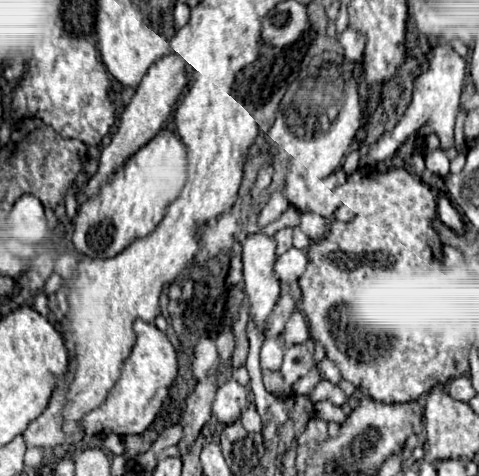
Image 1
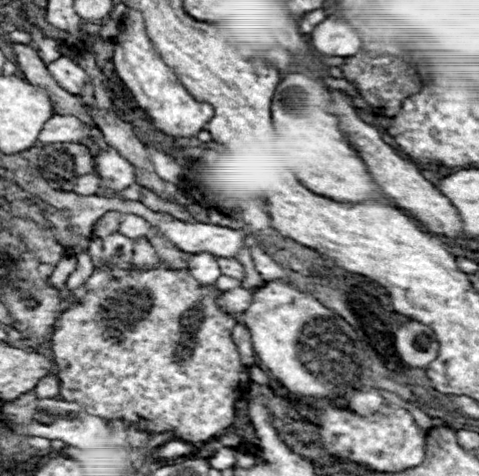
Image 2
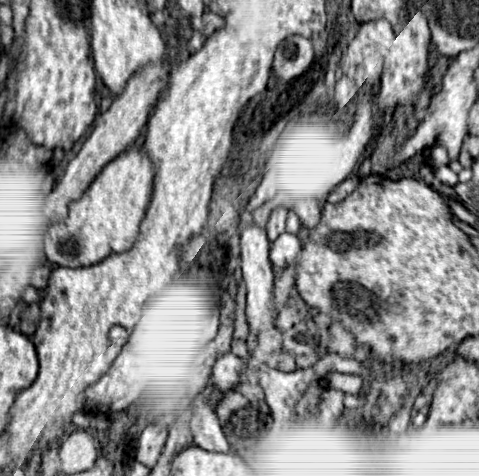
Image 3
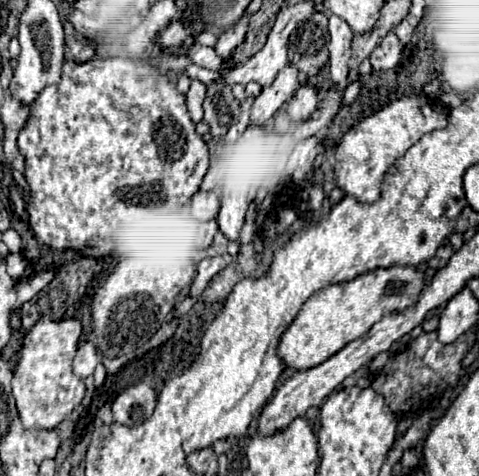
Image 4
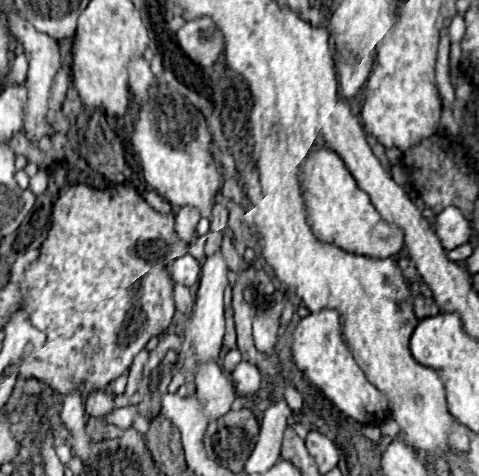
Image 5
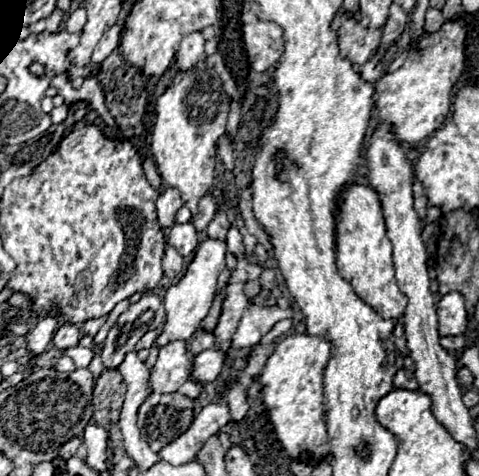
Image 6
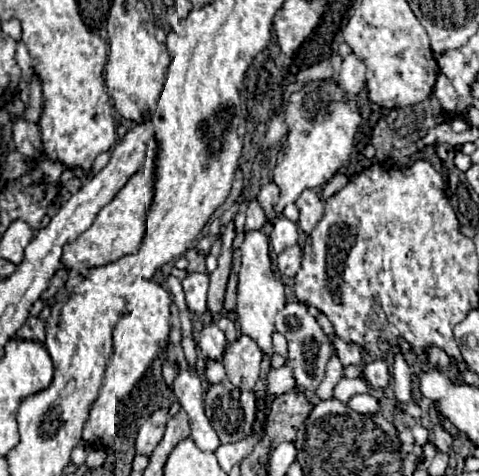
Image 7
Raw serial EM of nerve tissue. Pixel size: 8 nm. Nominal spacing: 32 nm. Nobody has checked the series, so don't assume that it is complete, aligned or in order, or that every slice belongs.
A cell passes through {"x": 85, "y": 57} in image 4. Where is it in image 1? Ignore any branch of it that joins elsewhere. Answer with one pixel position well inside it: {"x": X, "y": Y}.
{"x": 461, "y": 388}

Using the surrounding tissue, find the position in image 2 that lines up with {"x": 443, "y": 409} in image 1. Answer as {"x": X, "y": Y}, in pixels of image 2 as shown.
{"x": 34, "y": 368}

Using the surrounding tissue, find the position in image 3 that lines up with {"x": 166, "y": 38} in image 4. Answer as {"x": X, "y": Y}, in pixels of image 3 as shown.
{"x": 391, "y": 394}

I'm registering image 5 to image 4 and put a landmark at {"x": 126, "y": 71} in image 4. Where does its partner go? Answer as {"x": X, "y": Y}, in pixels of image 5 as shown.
{"x": 71, "y": 383}

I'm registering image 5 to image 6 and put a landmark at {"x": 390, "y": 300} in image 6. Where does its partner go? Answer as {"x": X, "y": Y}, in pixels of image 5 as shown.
{"x": 382, "y": 240}

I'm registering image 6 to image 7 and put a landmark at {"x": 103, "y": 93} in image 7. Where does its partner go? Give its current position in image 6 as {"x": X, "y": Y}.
{"x": 443, "y": 130}

